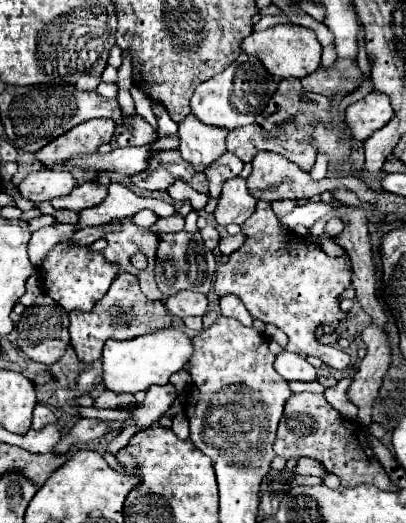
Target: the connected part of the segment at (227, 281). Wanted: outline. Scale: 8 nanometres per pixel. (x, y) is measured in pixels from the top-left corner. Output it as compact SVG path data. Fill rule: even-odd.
M257 202L257 208L253 212L253 216L241 226L241 234L245 234L245 244L233 252L229 256L229 262L217 268L215 274L215 294L227 296L227 294L235 294L245 308L249 310L249 314L253 316L253 320L261 320L263 324L273 324L279 330L283 330L289 336L289 350L291 352L307 352L309 356L317 356L323 360L323 364L343 370L349 366L349 356L341 350L341 348L331 348L331 346L323 346L315 340L315 330L321 324L329 324L329 322L341 322L347 318L347 312L343 312L339 308L339 298L341 294L351 286L351 264L345 256L337 256L337 258L329 258L319 244L311 244L305 238L297 236L295 232L283 228L279 224L279 218L275 216L275 212L271 210L269 202Z

